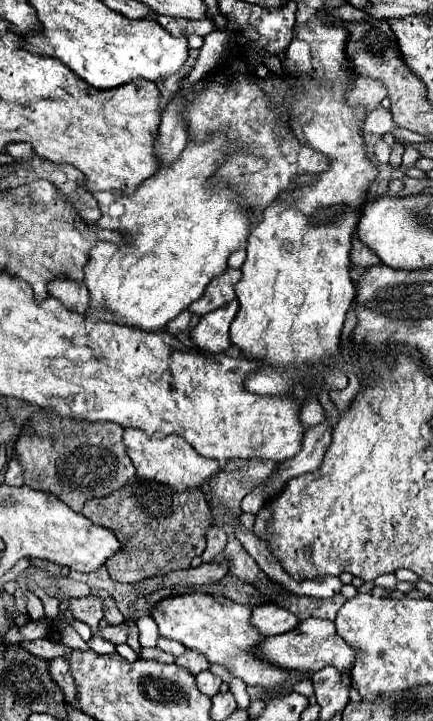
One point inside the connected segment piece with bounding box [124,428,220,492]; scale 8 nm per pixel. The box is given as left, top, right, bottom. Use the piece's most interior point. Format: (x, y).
(171, 461)

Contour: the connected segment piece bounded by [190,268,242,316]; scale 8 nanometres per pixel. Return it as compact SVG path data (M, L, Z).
M228 268L224 274L216 276L216 278L206 286L206 292L202 294L202 298L190 304L190 310L192 310L194 314L204 316L204 314L208 314L208 312L212 312L212 310L228 304L230 300L234 300L234 298L236 298L236 294L234 294L234 284L240 280L240 276L242 276L242 274L240 274L240 270L236 270L236 268Z

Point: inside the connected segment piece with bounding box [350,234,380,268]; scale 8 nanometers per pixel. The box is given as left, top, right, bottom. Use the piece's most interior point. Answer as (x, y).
(361, 255)

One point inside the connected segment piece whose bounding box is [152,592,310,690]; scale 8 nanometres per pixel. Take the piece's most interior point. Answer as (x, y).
(215, 626)

